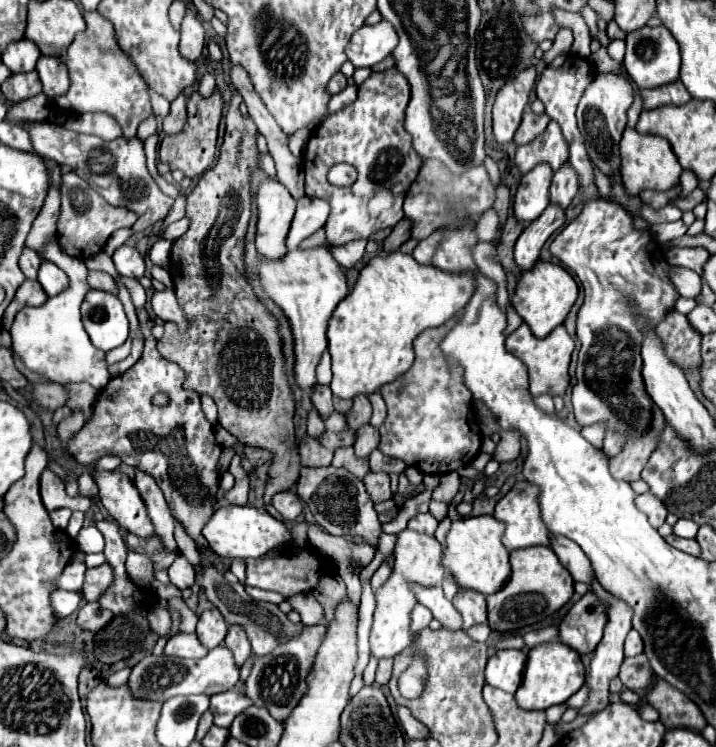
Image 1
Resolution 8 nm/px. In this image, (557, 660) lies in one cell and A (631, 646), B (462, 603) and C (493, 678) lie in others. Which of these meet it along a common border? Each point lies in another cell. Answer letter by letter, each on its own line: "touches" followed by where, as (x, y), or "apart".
A: apart
B: apart
C: touches (523, 672)

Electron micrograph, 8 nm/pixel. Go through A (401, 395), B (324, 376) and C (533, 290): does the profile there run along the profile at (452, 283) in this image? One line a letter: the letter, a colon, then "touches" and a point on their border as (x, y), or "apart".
A: touches (414, 351)
B: touches (330, 365)
C: apart

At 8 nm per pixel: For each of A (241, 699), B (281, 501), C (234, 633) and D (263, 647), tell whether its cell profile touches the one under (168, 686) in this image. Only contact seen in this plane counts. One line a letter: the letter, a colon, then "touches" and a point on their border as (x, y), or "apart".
A: touches (223, 691)
B: apart
C: touches (232, 654)
D: apart

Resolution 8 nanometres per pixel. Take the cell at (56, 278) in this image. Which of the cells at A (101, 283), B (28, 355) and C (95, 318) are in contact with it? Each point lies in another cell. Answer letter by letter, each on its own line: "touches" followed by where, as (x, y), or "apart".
A: apart
B: touches (65, 272)
C: apart

